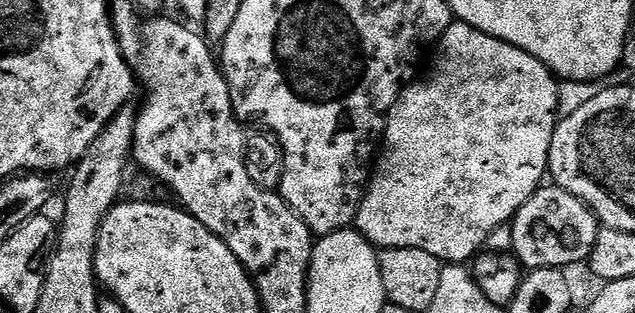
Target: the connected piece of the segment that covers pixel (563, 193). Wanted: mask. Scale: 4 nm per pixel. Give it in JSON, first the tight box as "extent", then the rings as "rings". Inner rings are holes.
{"extent":[510,184,602,271],"rings":[[[555,184],[541,185],[539,190],[522,204],[510,223],[512,227],[512,249],[517,262],[525,271],[542,268],[569,268],[587,263],[602,223],[578,196]]]}

